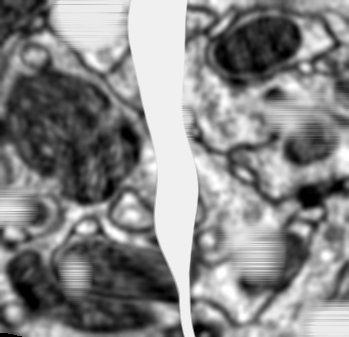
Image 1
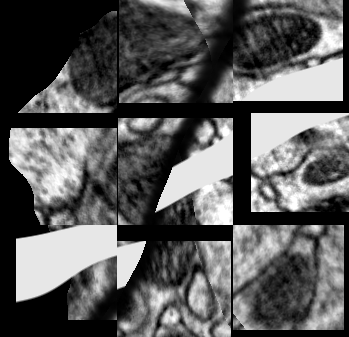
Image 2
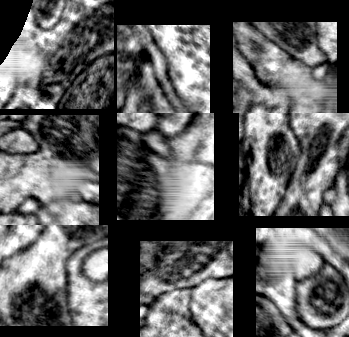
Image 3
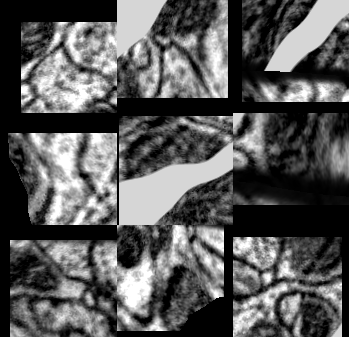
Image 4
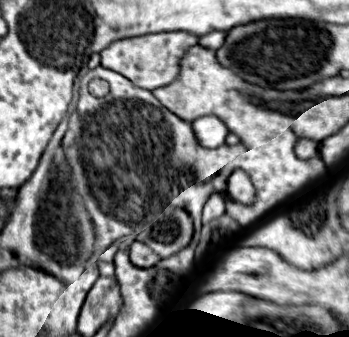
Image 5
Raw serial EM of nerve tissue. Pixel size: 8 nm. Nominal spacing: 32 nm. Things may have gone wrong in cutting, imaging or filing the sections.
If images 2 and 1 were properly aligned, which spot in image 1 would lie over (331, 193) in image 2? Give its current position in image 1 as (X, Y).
(315, 177)

